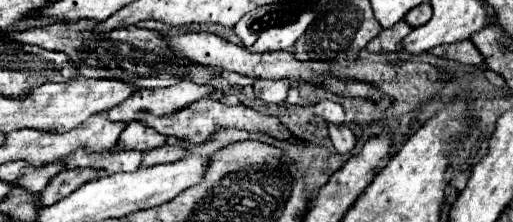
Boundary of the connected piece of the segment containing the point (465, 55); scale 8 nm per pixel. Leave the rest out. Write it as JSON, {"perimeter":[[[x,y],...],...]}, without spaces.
{"perimeter":[[[470,40],[464,42],[454,42],[454,44],[444,44],[432,50],[432,54],[442,56],[442,58],[450,58],[450,60],[458,60],[462,64],[474,64],[478,68],[486,68],[482,62],[480,52],[476,50],[476,46]]]}

